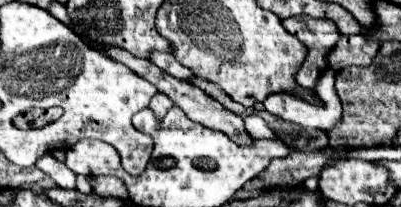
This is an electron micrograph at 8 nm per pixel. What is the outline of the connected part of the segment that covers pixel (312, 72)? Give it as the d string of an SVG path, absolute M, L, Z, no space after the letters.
M291 16L283 20L282 25L287 32L305 42L309 50L305 64L297 72L297 82L305 88L313 88L323 70L327 70L327 56L335 48L341 34L335 22L327 18L319 20L310 16Z

